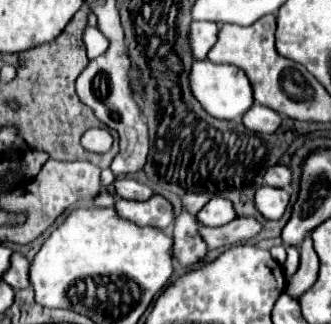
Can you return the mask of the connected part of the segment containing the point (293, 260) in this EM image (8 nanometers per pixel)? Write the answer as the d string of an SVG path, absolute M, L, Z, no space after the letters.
M287 247L287 261L283 265L283 271L287 277L291 277L299 267L299 249L295 247Z

